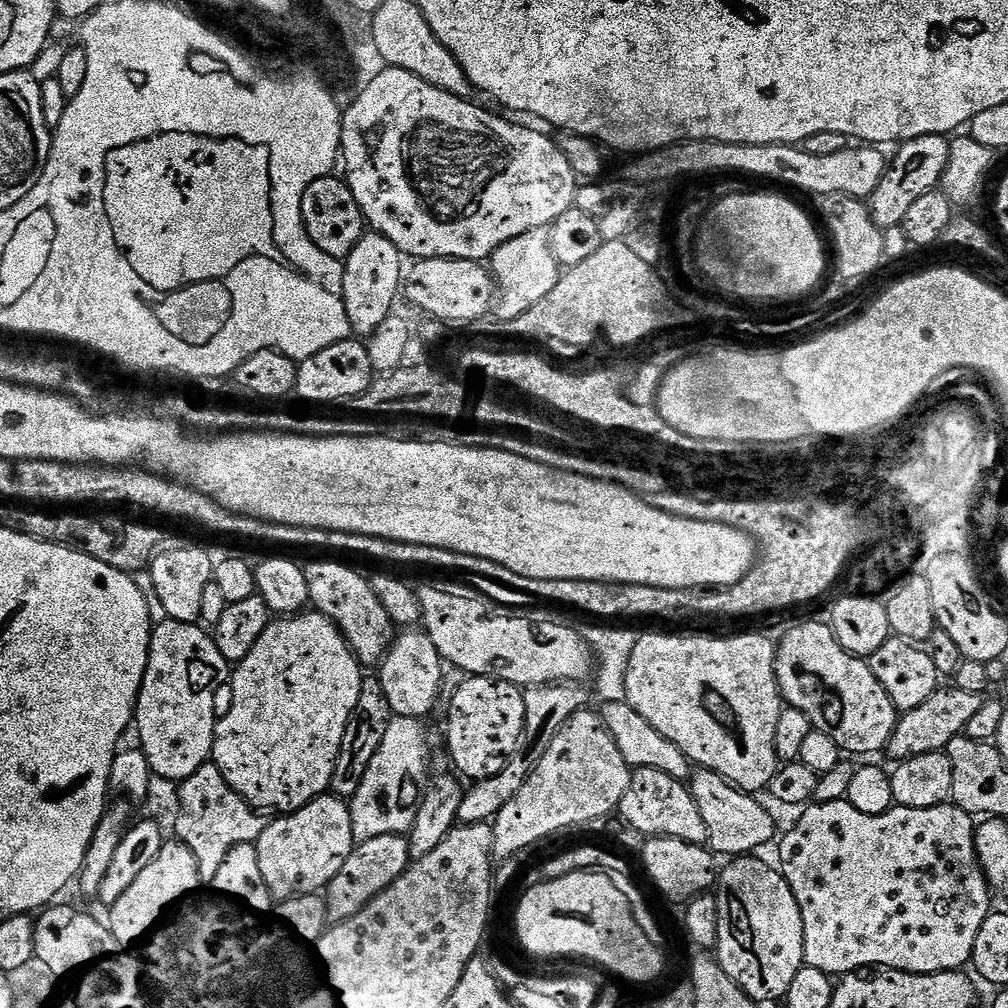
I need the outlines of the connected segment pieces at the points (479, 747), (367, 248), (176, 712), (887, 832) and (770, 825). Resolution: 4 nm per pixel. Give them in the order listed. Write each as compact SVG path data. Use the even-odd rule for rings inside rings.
M469 675L456 688L452 696L452 705L448 708L448 750L455 769L465 781L475 782L498 774L507 765L508 759L519 749L523 723L526 722L524 693L517 684L499 680L497 676Z
M367 231L358 245L354 246L343 261L343 300L346 302L347 318L353 333L367 338L376 332L378 326L393 313L394 302L399 299L402 290L402 254L394 242L380 232Z
M161 619L153 627L152 641L150 642L150 650L148 651L148 665L146 666L146 674L142 678L140 692L137 694L136 711L134 717L134 730L138 740L214 740L216 733L216 721L218 719L218 708L216 712L216 691L220 688L220 683L224 679L229 679L230 665L226 658L222 658L222 650L218 650L215 639L211 635L208 636L200 629L199 623L187 624L186 622L178 622L177 620Z
M840 796L836 802L836 816L800 817L786 834L784 873L791 884L791 890L794 891L794 898L798 898L798 910L802 910L804 944L858 944L858 930L874 930L874 958L876 958L876 930L888 930L888 968L913 972L919 976L963 969L971 961L978 930L982 930L982 924L994 910L992 888L976 853L976 827L973 816L951 802L929 808L893 806L886 814L870 815L856 810L854 806L850 806L845 797ZM936 860L940 860L940 880L920 880L920 872L936 872Z
M697 767L690 777L692 797L706 821L711 851L724 858L747 856L775 838L776 820L750 793L735 788L728 780L727 775Z

